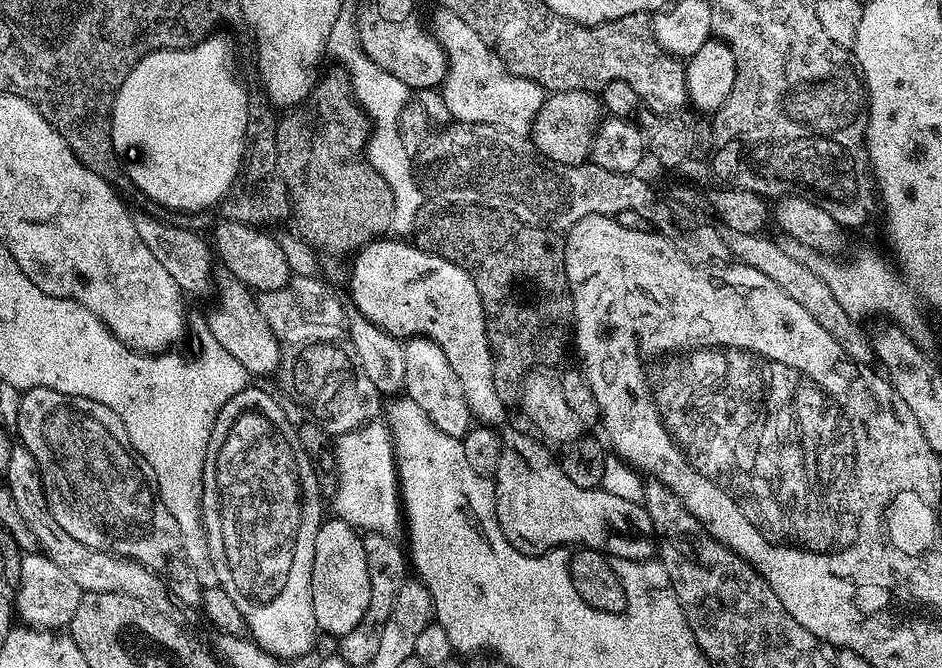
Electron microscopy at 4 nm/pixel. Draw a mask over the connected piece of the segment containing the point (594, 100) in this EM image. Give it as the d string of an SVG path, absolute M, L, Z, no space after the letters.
M566 90L545 95L544 104L532 123L530 139L545 160L559 164L582 164L591 157L592 143L600 128L602 100L582 90Z

